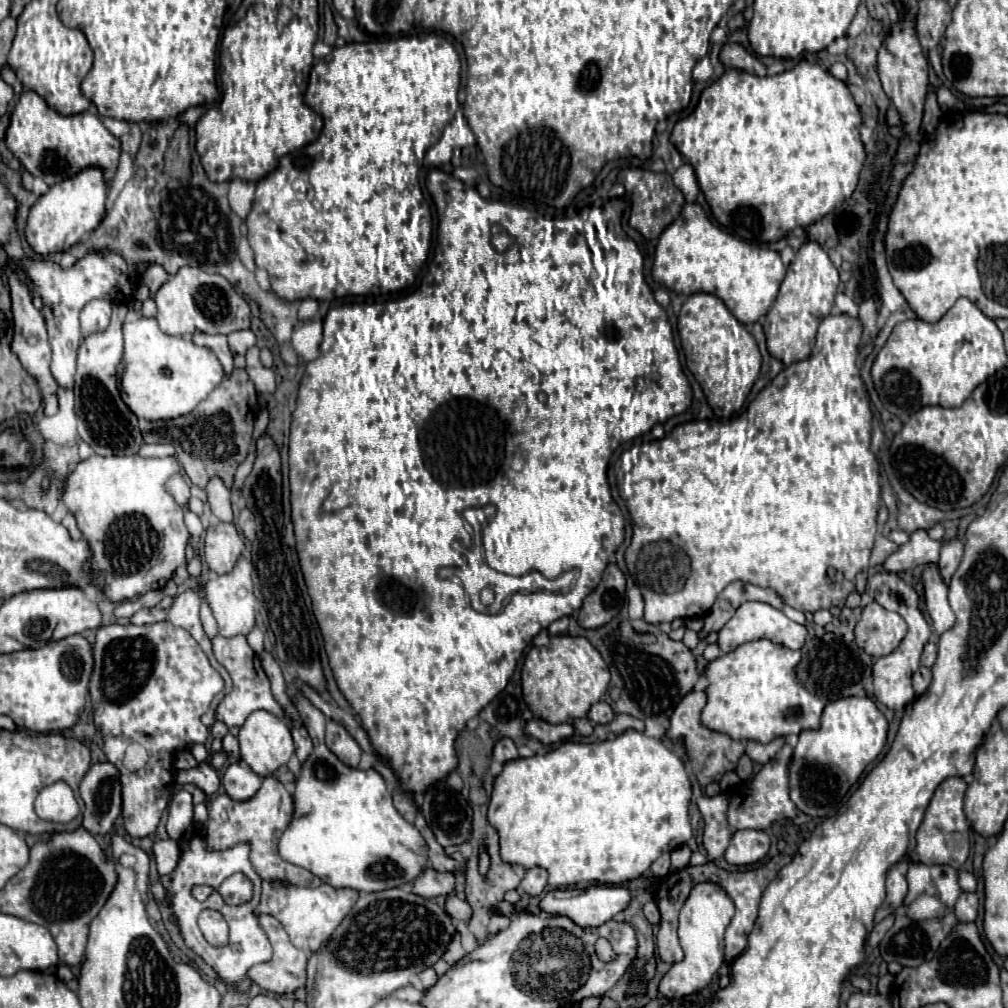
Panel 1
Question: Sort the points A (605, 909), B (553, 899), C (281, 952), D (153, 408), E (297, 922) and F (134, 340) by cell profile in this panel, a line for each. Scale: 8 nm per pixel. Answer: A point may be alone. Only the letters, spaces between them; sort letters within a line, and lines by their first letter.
A B
C
D F
E

